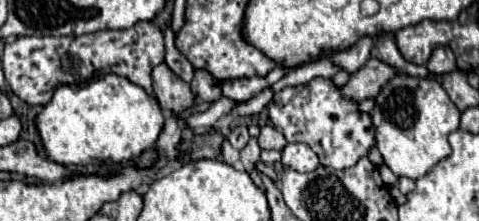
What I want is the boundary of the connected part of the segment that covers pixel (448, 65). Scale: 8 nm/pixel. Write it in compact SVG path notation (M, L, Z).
M437 47L431 55L431 59L427 61L427 69L429 69L431 75L445 75L445 73L457 71L453 51L447 49L447 47Z

